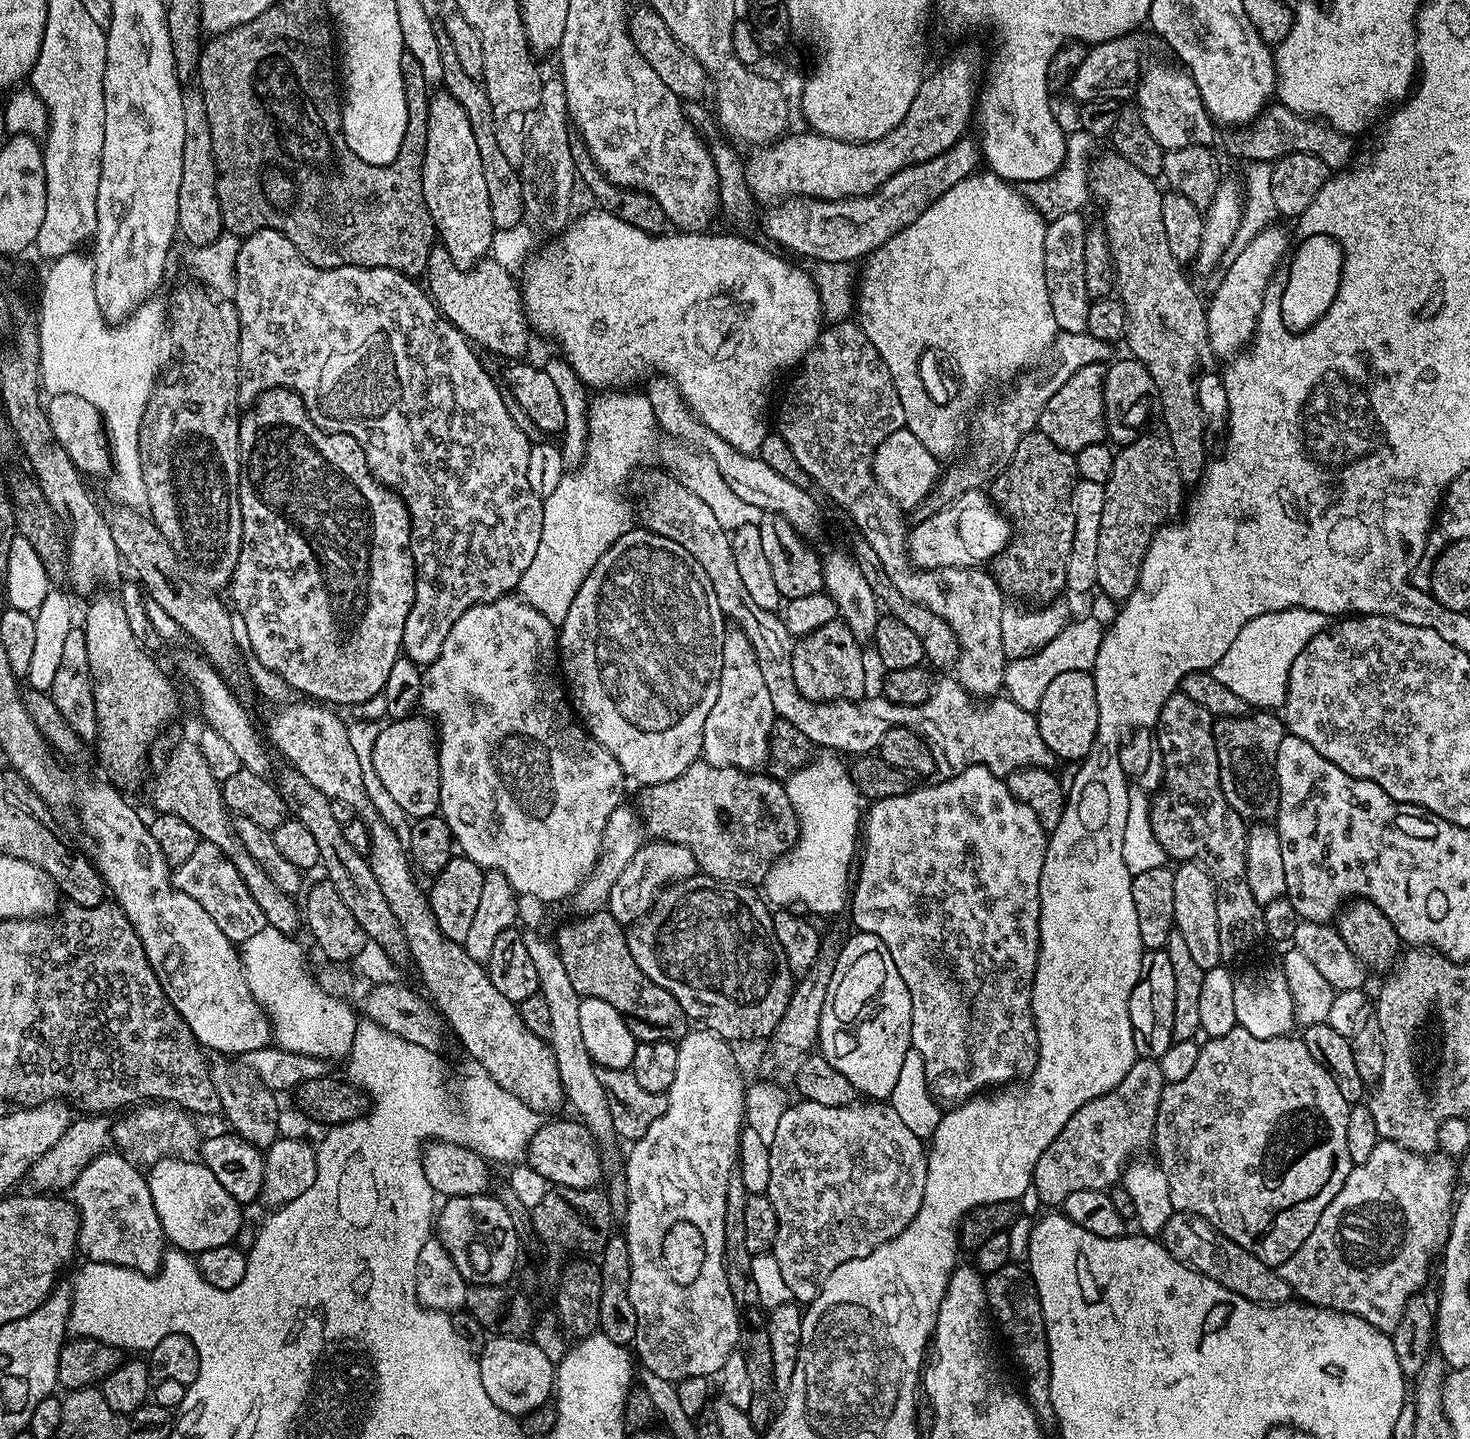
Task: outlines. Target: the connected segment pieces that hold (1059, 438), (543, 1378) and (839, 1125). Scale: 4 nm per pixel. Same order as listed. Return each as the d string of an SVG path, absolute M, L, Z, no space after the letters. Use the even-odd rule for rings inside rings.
M1104 364L1082 366L1046 402L1040 412L1038 430L1062 450L1070 453L1081 452L1086 446L1105 443L1108 436L1108 423L1104 417Z
M493 1335L485 1339L484 1347L478 1353L482 1386L490 1402L506 1414L523 1418L538 1406L549 1403L556 1387L557 1365L532 1338Z
M797 1099L789 1103L788 1109L782 1114L782 1119L778 1121L778 1130L774 1130L774 1142L769 1144L770 1154L770 1186L766 1195L774 1206L774 1214L778 1218L778 1230L776 1231L776 1243L774 1245L774 1255L782 1272L783 1281L790 1288L792 1300L807 1306L820 1292L821 1286L842 1266L842 1262L850 1262L854 1258L866 1258L878 1246L893 1240L918 1214L918 1206L922 1206L922 1194L926 1190L926 1174L928 1173L928 1154L925 1141L919 1140L898 1118L898 1110L892 1108L888 1102L853 1102L846 1106L821 1106L819 1102Z

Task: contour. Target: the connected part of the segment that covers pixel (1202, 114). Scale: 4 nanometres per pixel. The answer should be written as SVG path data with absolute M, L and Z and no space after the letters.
M1152 64L1143 69L1134 88L1135 107L1140 109L1140 117L1154 142L1165 150L1173 152L1186 146L1209 147L1218 131L1217 125L1202 102L1194 78L1183 67L1172 64Z

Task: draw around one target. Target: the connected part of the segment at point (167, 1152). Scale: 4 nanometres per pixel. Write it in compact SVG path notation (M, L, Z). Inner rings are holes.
M146 1104L124 1115L128 1116L111 1125L110 1136L115 1147L137 1165L151 1166L164 1156L193 1159L200 1149L202 1135L194 1124L195 1119L183 1109L166 1104Z

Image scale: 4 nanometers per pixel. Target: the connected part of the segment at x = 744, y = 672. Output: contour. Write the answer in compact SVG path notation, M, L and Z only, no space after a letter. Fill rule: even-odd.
M739 630L725 631L720 642L720 653L722 666L718 698L714 698L710 718L706 718L703 763L719 768L763 769L769 761L772 725L778 717L774 702L770 702L770 690L766 690L766 678L762 678L762 666L758 666L750 638Z

